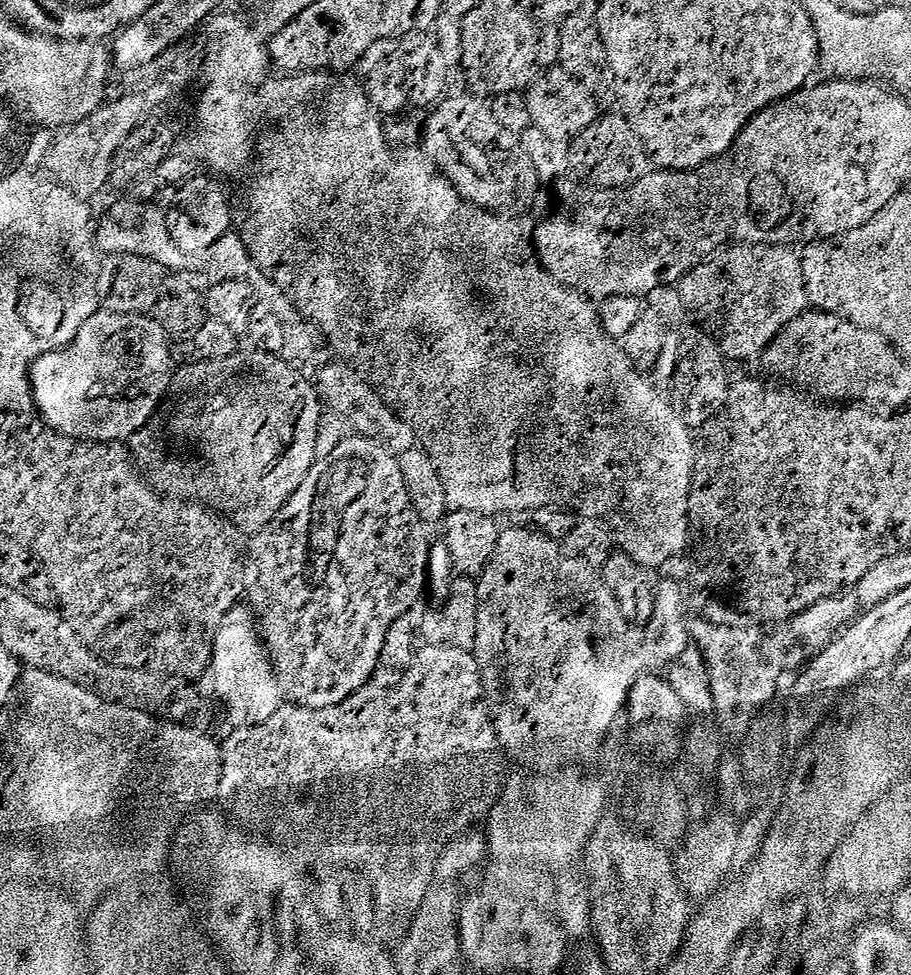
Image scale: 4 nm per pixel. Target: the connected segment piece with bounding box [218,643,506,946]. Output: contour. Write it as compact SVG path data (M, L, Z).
M425 643L417 651L410 667L403 672L377 671L368 683L338 706L298 708L294 704L285 703L274 714L274 718L266 718L266 722L258 726L237 728L229 733L228 741L223 741L220 750L222 778L218 797L218 804L221 804L219 807L241 829L249 833L254 832L252 834L263 838L269 844L275 844L285 850L297 848L298 851L305 852L316 860L340 864L336 866L364 873L374 890L375 939L380 939L384 944L392 944L391 946L399 945L404 939L418 914L418 909L422 907L422 898L426 898L428 891L434 887L434 881L437 879L436 863L442 850L446 850L446 846L450 846L450 842L454 842L454 838L458 838L462 833L473 831L479 825L476 824L479 820L481 823L492 813L492 807L498 802L500 791L506 783L506 775L504 776L506 759L484 698L484 683L475 655L445 644Z

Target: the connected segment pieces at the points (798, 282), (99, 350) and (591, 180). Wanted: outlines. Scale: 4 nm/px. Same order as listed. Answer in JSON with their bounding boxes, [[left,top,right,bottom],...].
[[678,242,810,361],[30,310,174,442],[570,114,650,188]]

